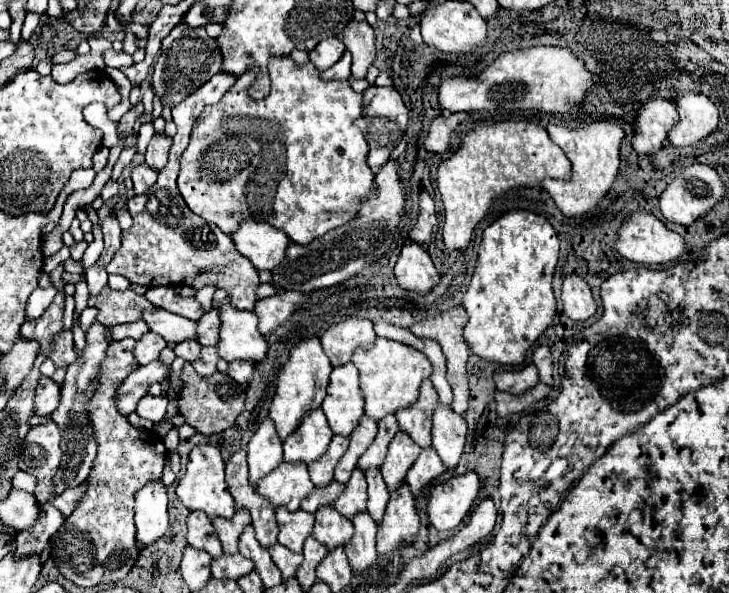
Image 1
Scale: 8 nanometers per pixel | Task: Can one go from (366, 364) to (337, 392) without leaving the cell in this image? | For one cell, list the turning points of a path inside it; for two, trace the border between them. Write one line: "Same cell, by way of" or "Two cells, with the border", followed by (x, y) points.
Two cells, with the border (352, 362), (357, 367), (358, 370), (360, 389), (363, 398), (365, 399), (365, 415)

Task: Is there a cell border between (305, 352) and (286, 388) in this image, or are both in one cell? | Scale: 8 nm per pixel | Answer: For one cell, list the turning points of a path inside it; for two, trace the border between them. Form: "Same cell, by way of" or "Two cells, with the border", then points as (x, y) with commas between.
Same cell, by way of (302, 374)

